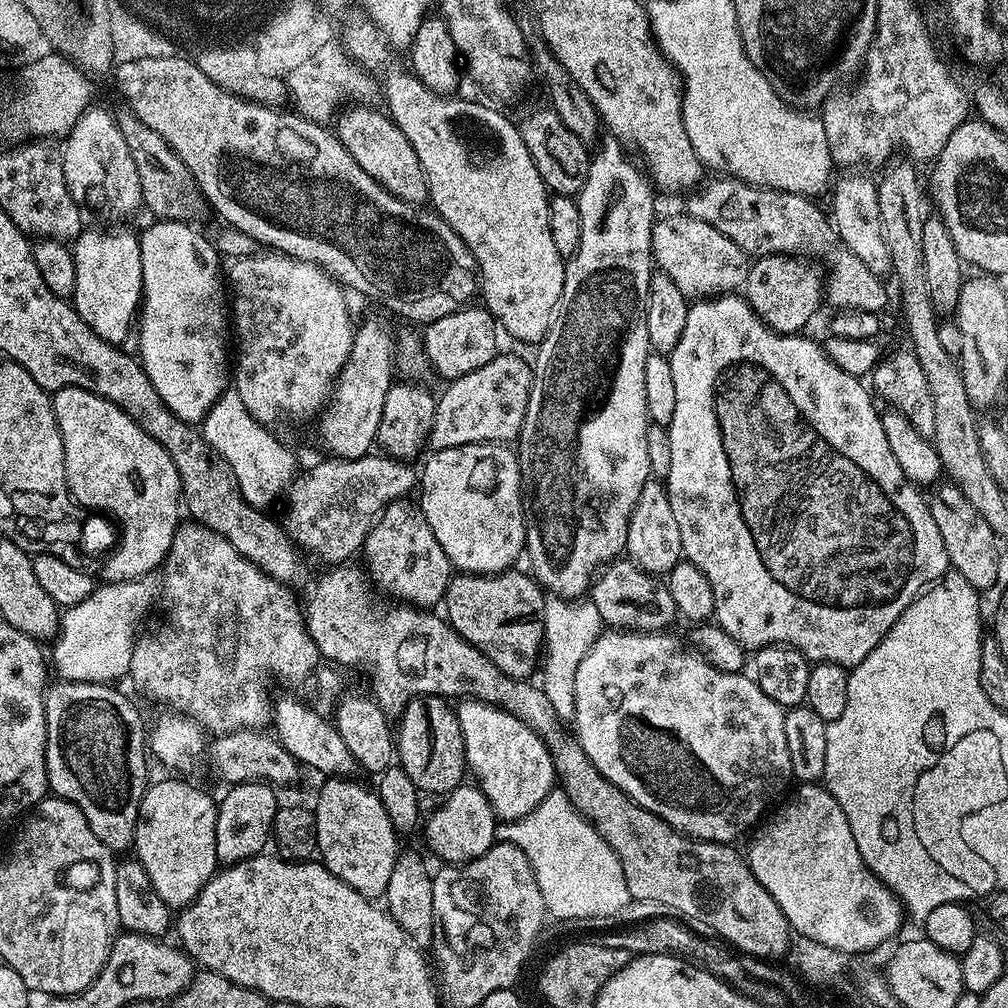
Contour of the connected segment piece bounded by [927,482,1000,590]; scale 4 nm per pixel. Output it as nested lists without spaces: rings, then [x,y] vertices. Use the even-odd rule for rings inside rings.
[[[940,482],[931,492],[927,497],[928,509],[938,526],[938,534],[942,534],[944,539],[949,565],[955,572],[962,574],[962,578],[966,578],[970,586],[985,590],[1000,576],[1000,552],[996,549],[998,541],[994,530],[990,530],[986,518],[982,518],[982,514],[978,514],[978,510],[970,506],[966,494],[962,494],[958,485]]]

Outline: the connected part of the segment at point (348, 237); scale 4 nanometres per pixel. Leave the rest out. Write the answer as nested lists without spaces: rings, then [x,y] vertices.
[[[180,54],[172,57],[142,57],[138,59],[128,58],[124,65],[117,67],[114,72],[116,84],[120,87],[123,103],[129,104],[134,110],[138,119],[146,124],[157,134],[162,134],[162,138],[172,149],[178,158],[190,170],[192,181],[195,182],[197,189],[208,204],[221,216],[223,223],[229,228],[237,228],[242,234],[248,235],[257,241],[260,246],[268,250],[275,250],[284,253],[285,256],[293,256],[295,260],[305,260],[311,264],[316,264],[323,268],[329,276],[332,276],[345,289],[353,288],[356,292],[361,292],[364,296],[369,296],[372,300],[377,300],[384,308],[389,308],[396,316],[401,316],[404,320],[413,320],[417,326],[423,326],[434,322],[438,318],[446,318],[446,314],[454,314],[458,309],[465,307],[468,300],[478,292],[478,273],[476,271],[476,259],[472,256],[472,251],[464,245],[462,238],[454,234],[452,227],[436,215],[435,211],[429,210],[424,206],[407,204],[405,200],[399,200],[394,194],[390,194],[381,188],[354,158],[342,146],[342,142],[336,137],[335,131],[329,130],[323,123],[316,123],[306,119],[306,117],[289,110],[284,112],[280,108],[267,108],[264,104],[253,104],[250,100],[243,100],[241,96],[230,94],[222,90],[206,74],[202,74],[200,67],[191,59],[183,60]]]

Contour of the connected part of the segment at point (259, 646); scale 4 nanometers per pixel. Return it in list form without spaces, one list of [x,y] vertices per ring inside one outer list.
[[[195,522],[181,523],[162,565],[162,604],[164,600],[168,625],[157,636],[137,639],[130,654],[130,681],[142,695],[169,704],[173,713],[193,720],[205,733],[263,729],[271,721],[274,703],[268,697],[268,676],[288,684],[301,683],[317,671],[322,660],[304,625],[301,605],[288,592],[214,530]]]

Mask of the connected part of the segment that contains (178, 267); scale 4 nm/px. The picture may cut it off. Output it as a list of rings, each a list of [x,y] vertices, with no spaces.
[[[162,220],[153,221],[144,232],[141,231],[140,253],[142,254],[143,294],[141,296],[141,307],[138,314],[139,346],[138,358],[144,368],[144,372],[154,384],[155,390],[165,402],[165,406],[177,417],[186,423],[196,424],[203,421],[210,406],[217,401],[221,394],[227,391],[230,382],[230,352],[226,350],[226,342],[230,340],[230,318],[228,315],[228,304],[224,291],[222,279],[222,268],[220,272],[220,254],[215,245],[208,241],[193,228],[187,221]]]

